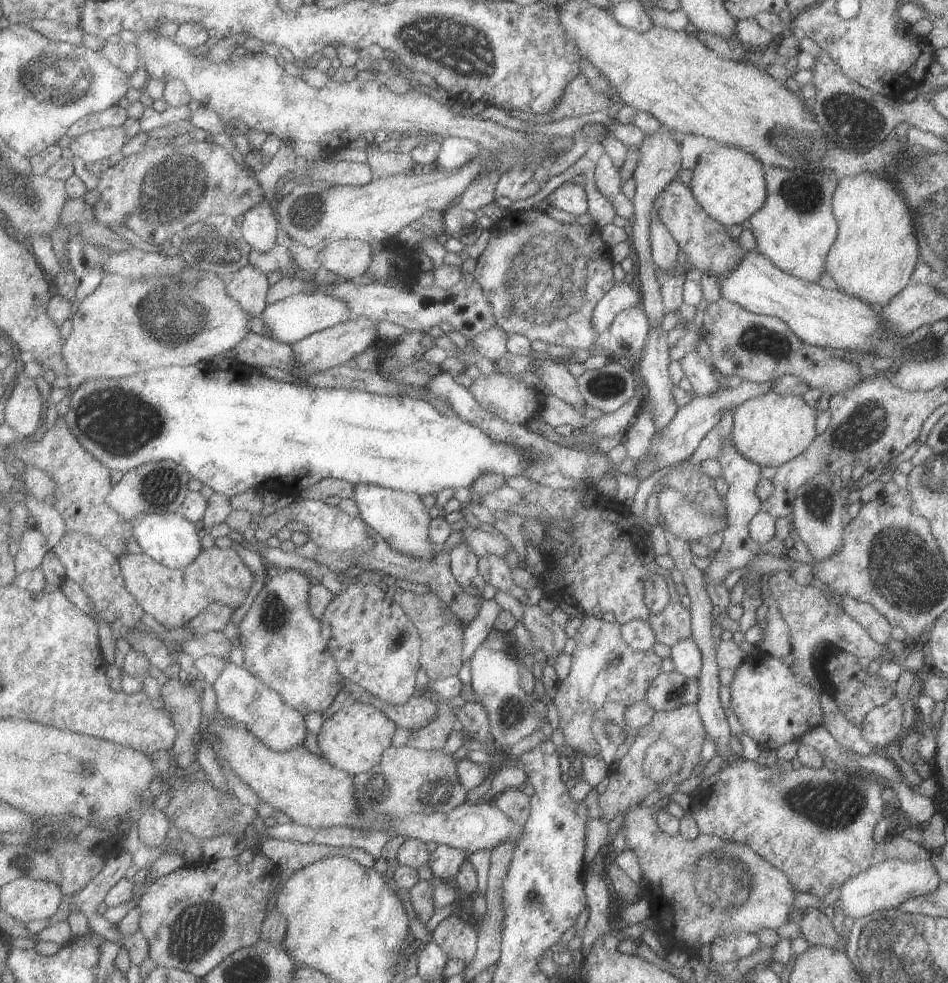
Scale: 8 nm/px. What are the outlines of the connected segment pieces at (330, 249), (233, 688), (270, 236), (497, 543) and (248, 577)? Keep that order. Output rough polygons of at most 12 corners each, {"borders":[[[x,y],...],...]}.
{"borders":[[[330,242],[320,254],[327,270],[354,281],[370,271],[373,243]],[[243,665],[214,687],[219,710],[268,747],[306,744],[306,716]],[[270,200],[242,219],[246,241],[262,253],[278,245],[281,220]],[[466,526],[468,541],[480,558],[506,557],[518,549],[508,536]],[[232,548],[183,570],[146,552],[121,558],[150,620],[192,623],[215,601],[239,609],[254,572]]]}

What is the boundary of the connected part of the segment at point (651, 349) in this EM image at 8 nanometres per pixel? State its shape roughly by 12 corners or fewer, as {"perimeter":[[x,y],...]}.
{"perimeter":[[666,326],[651,328],[636,366],[655,430],[678,413]]}

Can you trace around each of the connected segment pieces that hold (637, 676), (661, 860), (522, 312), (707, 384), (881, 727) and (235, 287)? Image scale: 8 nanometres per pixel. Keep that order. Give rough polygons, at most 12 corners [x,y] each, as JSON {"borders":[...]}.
{"borders":[[[584,617],[554,705],[566,744],[598,757],[593,715],[647,701],[663,660]],[[624,816],[657,931],[694,954],[789,922],[793,883],[747,844]],[[530,205],[474,272],[499,325],[598,355],[614,287],[596,224]],[[697,351],[680,362],[697,397],[721,388],[709,360]],[[892,696],[860,726],[876,747],[899,743],[903,727],[900,700]],[[244,266],[229,284],[229,294],[263,318],[273,288],[265,271]]]}

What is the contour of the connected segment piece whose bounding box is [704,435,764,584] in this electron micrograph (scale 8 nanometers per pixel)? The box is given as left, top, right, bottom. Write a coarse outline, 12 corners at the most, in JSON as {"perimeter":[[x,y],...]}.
{"perimeter":[[731,443],[716,458],[728,484],[724,543],[704,570],[722,583],[764,546],[749,534],[761,511],[761,467]]}

